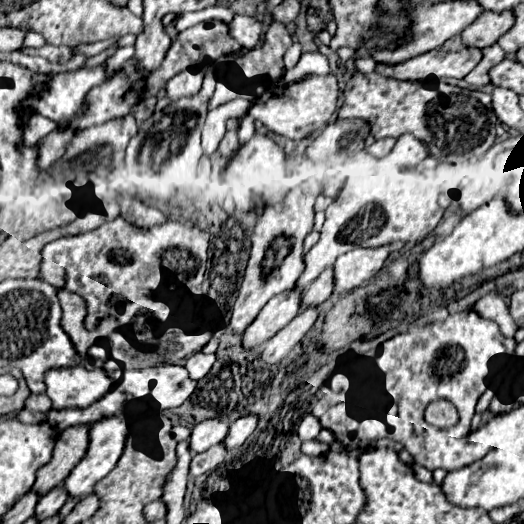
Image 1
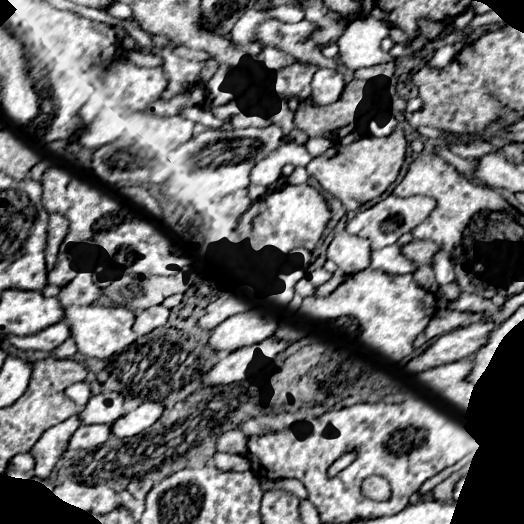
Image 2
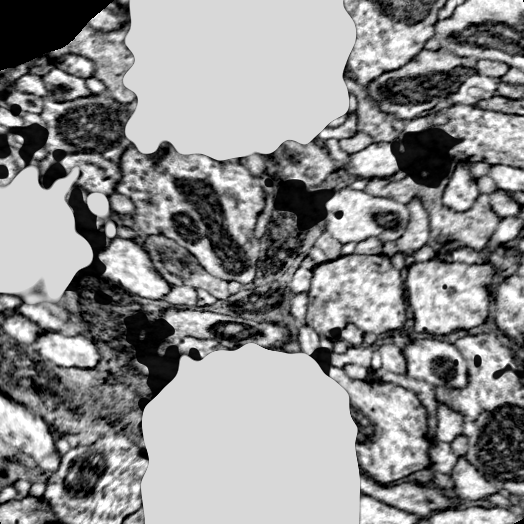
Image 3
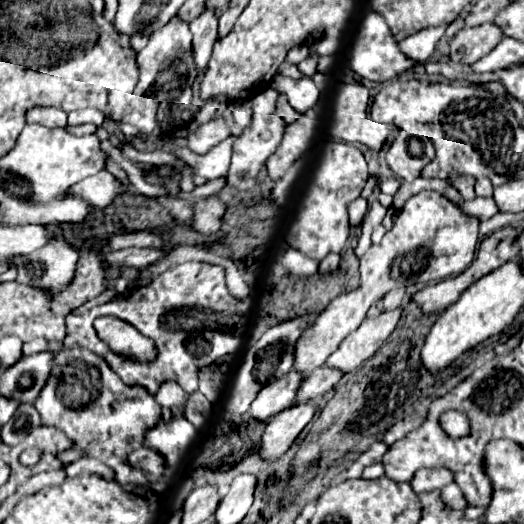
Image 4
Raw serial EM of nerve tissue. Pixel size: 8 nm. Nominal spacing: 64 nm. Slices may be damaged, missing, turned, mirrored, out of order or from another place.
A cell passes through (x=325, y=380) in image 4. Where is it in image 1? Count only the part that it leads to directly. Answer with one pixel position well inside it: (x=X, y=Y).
(x=322, y=289)

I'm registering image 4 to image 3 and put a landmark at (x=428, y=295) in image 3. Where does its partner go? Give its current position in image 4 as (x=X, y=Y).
(x=346, y=127)

